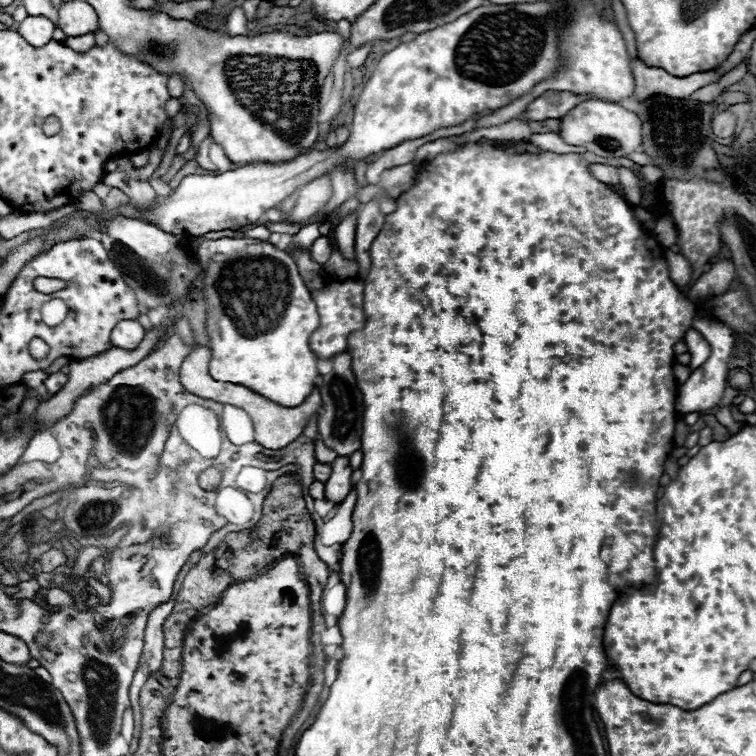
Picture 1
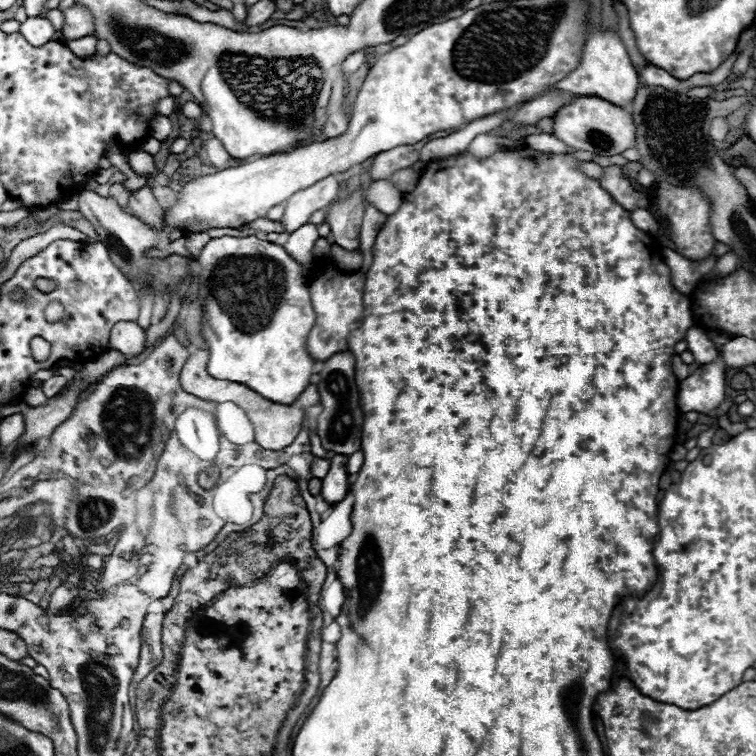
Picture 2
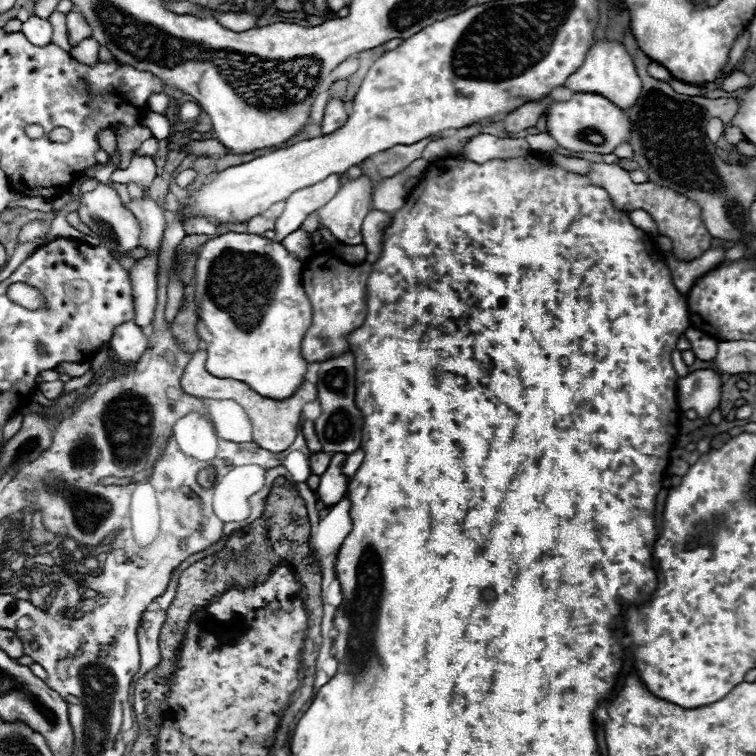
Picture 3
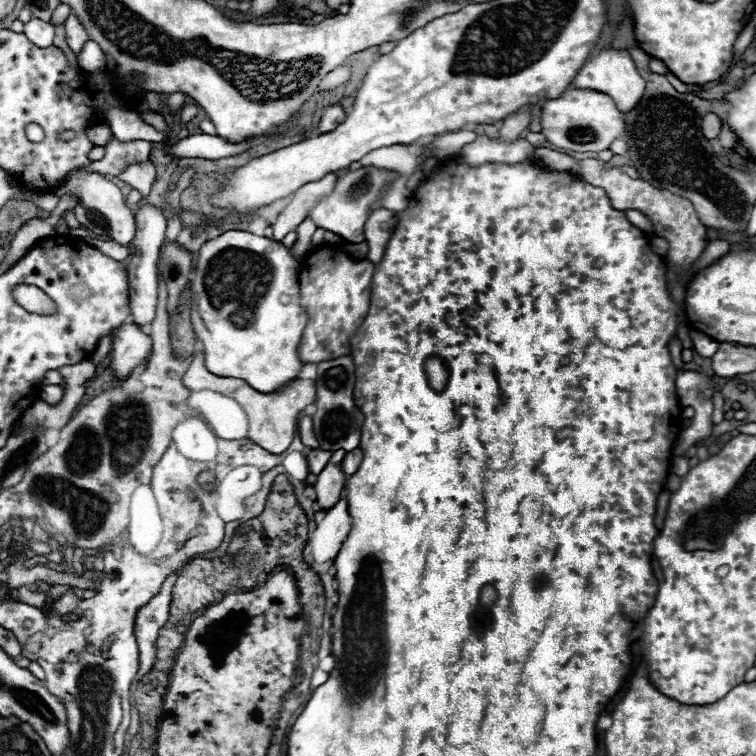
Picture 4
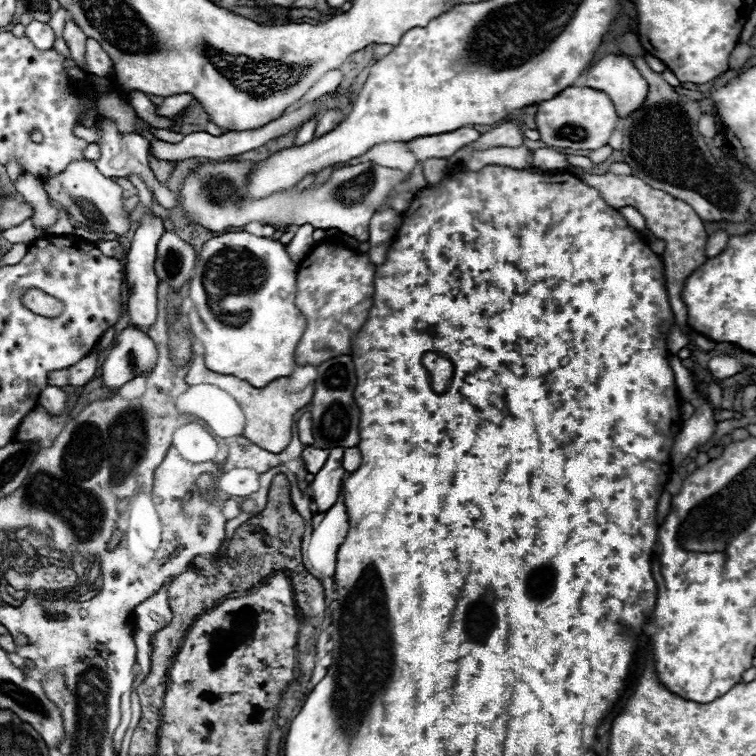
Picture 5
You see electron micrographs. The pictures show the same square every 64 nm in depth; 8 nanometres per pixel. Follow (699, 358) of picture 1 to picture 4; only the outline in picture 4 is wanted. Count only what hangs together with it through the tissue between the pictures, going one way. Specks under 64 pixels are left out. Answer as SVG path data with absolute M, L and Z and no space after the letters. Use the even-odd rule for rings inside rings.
M690 330L690 338L692 338L692 344L694 344L694 350L704 356L704 358L712 358L718 350L718 342L712 340L710 336L698 332L698 330Z

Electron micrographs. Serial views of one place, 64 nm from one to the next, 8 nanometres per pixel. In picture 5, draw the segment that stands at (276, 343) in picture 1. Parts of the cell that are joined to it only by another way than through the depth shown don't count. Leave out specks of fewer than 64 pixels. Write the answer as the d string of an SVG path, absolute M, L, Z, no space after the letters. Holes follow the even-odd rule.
M226 232L202 246L188 298L210 332L202 338L208 370L238 376L256 388L292 374L294 350L306 328L306 318L294 306L296 272L298 264L290 260L286 246L272 238Z

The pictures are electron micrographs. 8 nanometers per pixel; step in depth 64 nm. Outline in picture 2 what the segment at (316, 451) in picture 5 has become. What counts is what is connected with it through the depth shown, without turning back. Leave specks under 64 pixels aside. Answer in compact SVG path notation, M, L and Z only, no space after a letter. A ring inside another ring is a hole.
M314 458L312 460L312 476L316 476L316 478L324 478L326 474L328 474L328 470L330 470L330 460L328 458Z

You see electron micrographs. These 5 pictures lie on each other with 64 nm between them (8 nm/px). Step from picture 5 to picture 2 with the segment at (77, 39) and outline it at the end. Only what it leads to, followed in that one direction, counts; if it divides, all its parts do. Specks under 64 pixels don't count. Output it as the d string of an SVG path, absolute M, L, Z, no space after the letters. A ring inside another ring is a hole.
M74 4L72 8L64 10L64 38L66 40L84 38L90 34L94 34L94 22L88 8Z

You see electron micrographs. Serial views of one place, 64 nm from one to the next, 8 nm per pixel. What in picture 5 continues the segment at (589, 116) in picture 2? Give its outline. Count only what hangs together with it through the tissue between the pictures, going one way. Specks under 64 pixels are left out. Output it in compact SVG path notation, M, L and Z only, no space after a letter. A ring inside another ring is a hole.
M570 86L562 90L554 98L540 102L536 112L536 126L540 132L540 140L548 146L572 148L572 150L596 150L608 144L608 138L616 128L616 122L618 122L618 114L610 98L604 92L586 86L582 88Z

